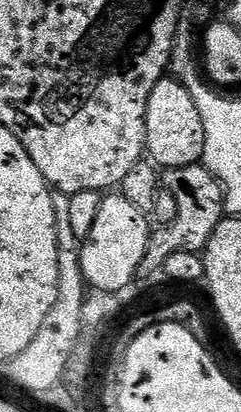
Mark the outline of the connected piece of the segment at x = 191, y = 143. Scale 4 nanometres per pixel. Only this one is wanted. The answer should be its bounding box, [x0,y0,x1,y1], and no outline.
[146,76,206,170]

